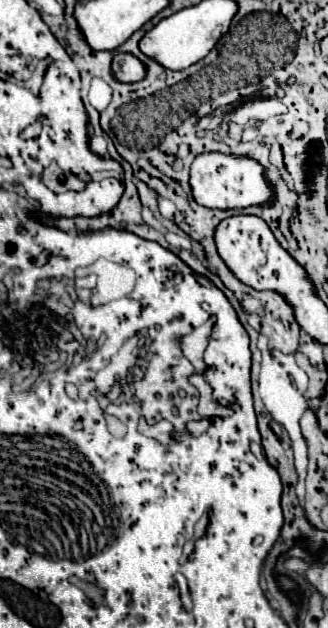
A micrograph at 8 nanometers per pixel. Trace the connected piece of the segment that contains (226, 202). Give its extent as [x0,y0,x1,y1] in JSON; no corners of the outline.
[189,152,271,208]

